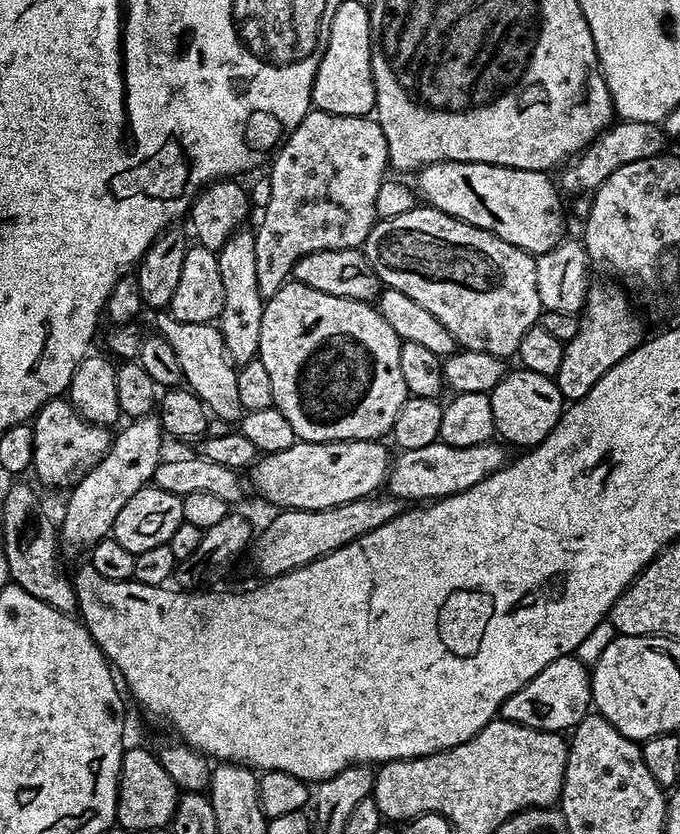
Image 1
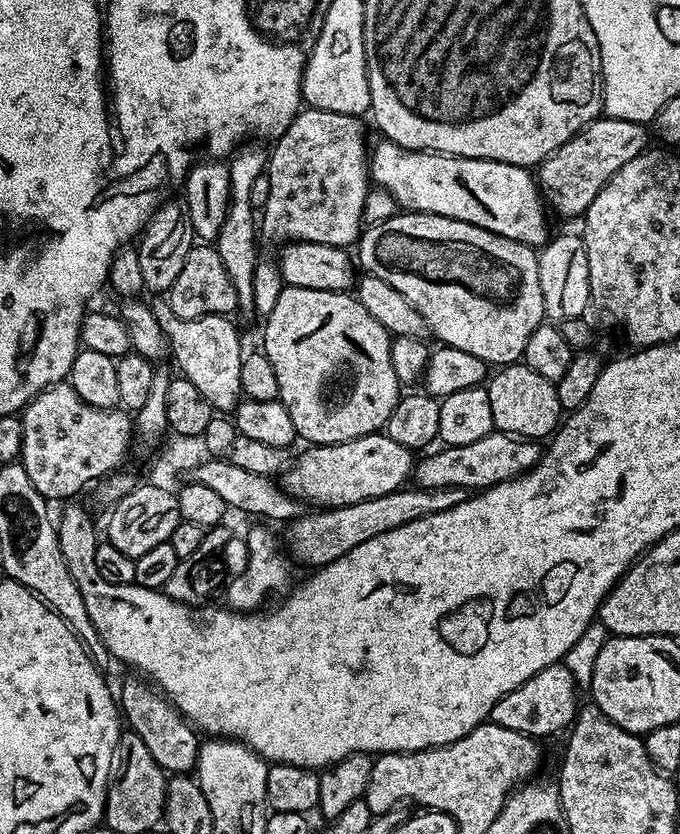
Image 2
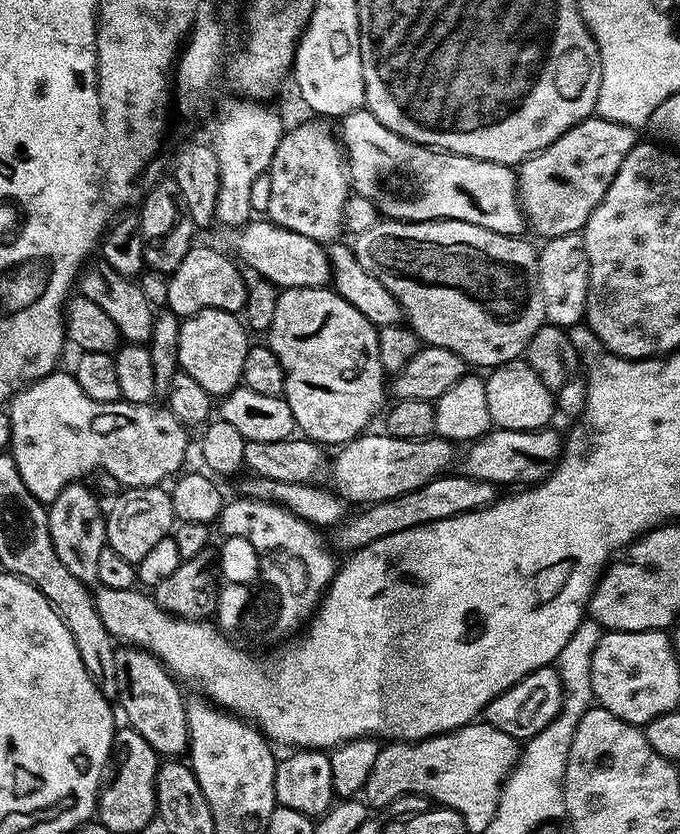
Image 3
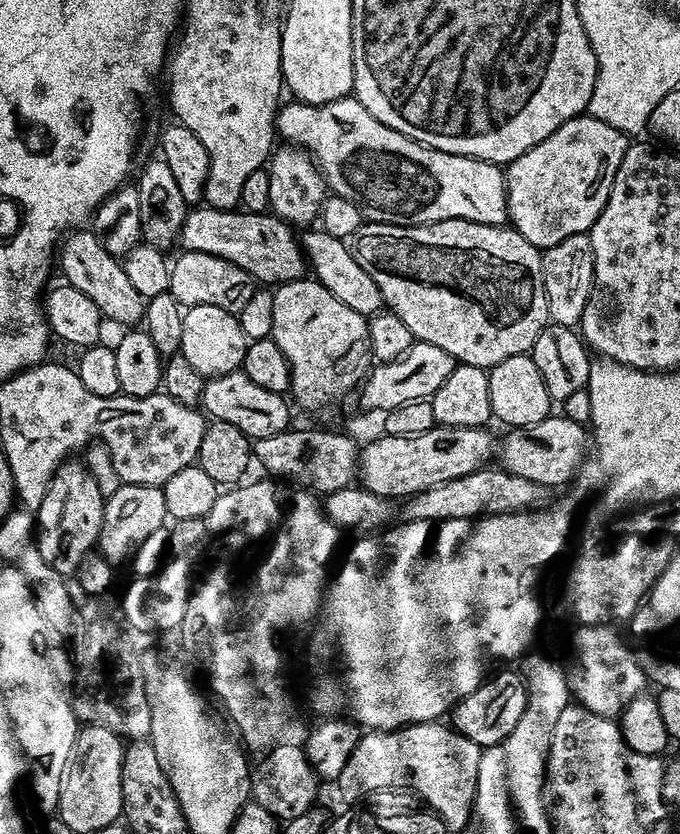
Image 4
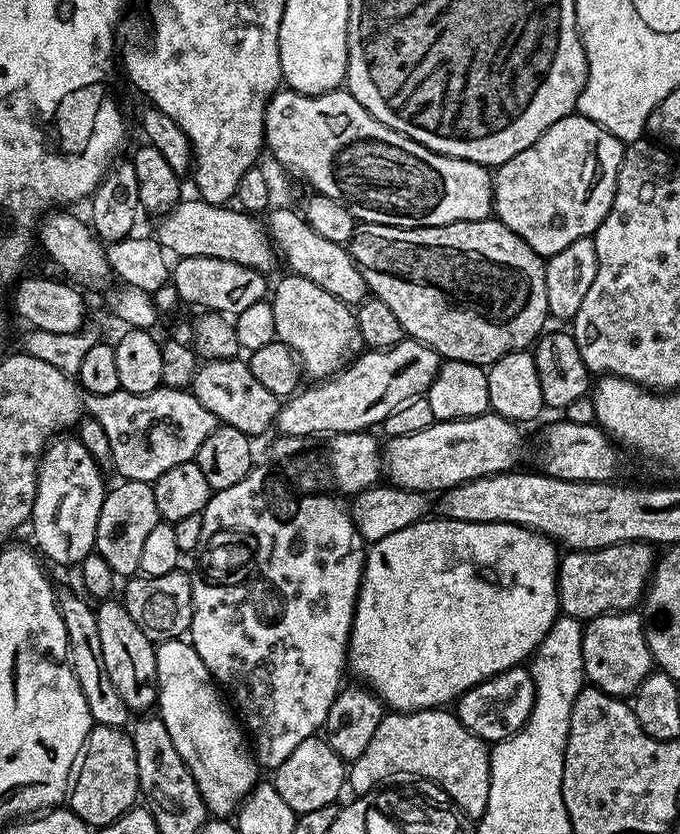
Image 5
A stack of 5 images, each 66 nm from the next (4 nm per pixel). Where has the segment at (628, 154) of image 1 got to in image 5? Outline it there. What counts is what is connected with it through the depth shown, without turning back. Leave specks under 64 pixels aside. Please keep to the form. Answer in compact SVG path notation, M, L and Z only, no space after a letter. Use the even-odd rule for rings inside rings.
M573 114L554 122L526 150L495 169L492 207L495 219L514 230L526 246L545 258L570 242L592 236L614 202L625 145L598 122Z

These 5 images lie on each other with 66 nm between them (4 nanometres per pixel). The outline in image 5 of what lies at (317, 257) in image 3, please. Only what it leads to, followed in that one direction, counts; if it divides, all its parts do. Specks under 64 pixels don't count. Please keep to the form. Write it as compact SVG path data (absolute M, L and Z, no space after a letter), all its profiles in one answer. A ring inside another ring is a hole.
M184 198L175 208L163 213L159 220L154 236L173 257L226 258L226 262L238 262L265 274L271 273L276 260L278 264L276 246L268 236L265 221L239 207Z

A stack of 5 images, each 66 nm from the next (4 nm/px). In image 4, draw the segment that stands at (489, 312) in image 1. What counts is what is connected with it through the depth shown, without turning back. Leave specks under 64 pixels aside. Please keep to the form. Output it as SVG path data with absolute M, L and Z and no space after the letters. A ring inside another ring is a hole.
M443 220L437 224L416 224L412 228L407 228L401 224L378 224L368 222L361 227L354 237L351 245L352 256L374 278L374 283L378 285L378 290L382 290L382 298L385 305L410 326L413 337L422 342L430 342L430 346L438 346L441 350L446 350L455 360L461 364L478 366L485 370L490 370L498 362L506 362L506 358L523 356L531 353L534 342L538 342L538 334L548 327L548 307L546 306L546 290L544 289L544 261L541 249L535 248L522 234L518 234L511 226L501 226L499 224L479 224L469 220Z

